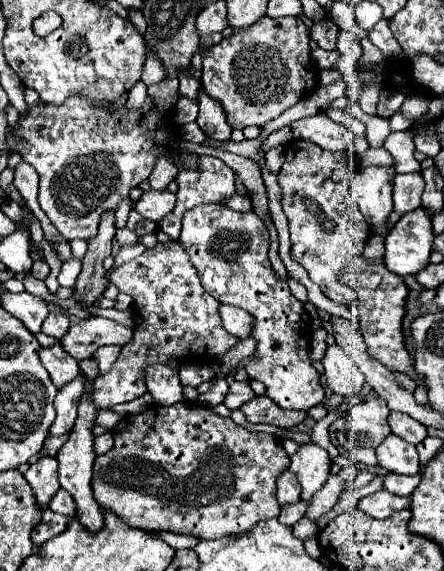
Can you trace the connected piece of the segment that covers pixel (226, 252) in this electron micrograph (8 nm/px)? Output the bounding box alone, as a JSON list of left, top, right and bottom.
[180,204,324,410]

